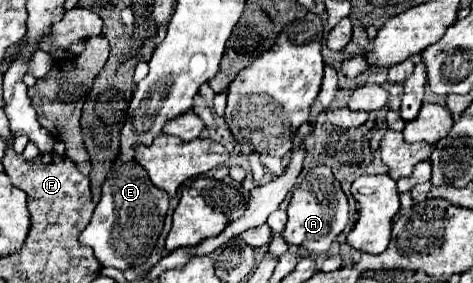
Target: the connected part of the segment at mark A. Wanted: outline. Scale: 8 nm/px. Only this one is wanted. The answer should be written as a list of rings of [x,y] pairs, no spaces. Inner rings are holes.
[[[317,166],[305,174],[303,182],[299,184],[299,188],[295,188],[291,196],[287,214],[289,214],[289,222],[283,232],[287,244],[305,248],[315,254],[329,250],[331,242],[343,232],[343,228],[349,222],[347,196],[343,194],[339,180],[333,176],[329,166]]]

